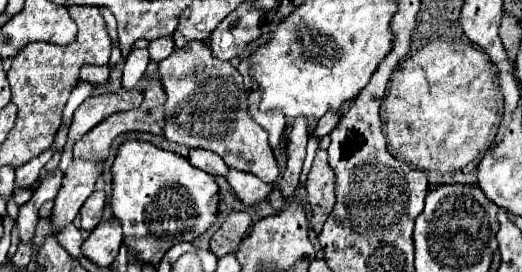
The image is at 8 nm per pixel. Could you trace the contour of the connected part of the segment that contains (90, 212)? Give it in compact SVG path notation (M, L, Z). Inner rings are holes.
M93 191L81 207L81 229L91 233L101 221L103 207L105 207L105 191Z

